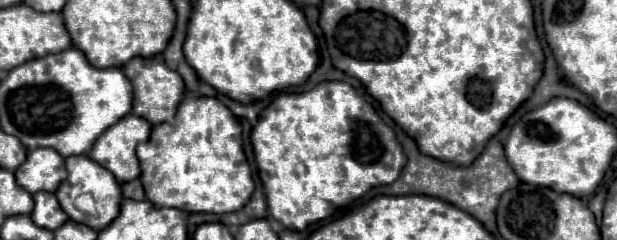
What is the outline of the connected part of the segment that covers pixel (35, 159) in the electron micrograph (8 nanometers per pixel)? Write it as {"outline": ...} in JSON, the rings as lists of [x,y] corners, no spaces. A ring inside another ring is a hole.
{"outline":[[[54,149],[28,151],[28,159],[16,169],[16,181],[28,193],[38,191],[54,193],[64,179],[66,179],[64,157]]]}

